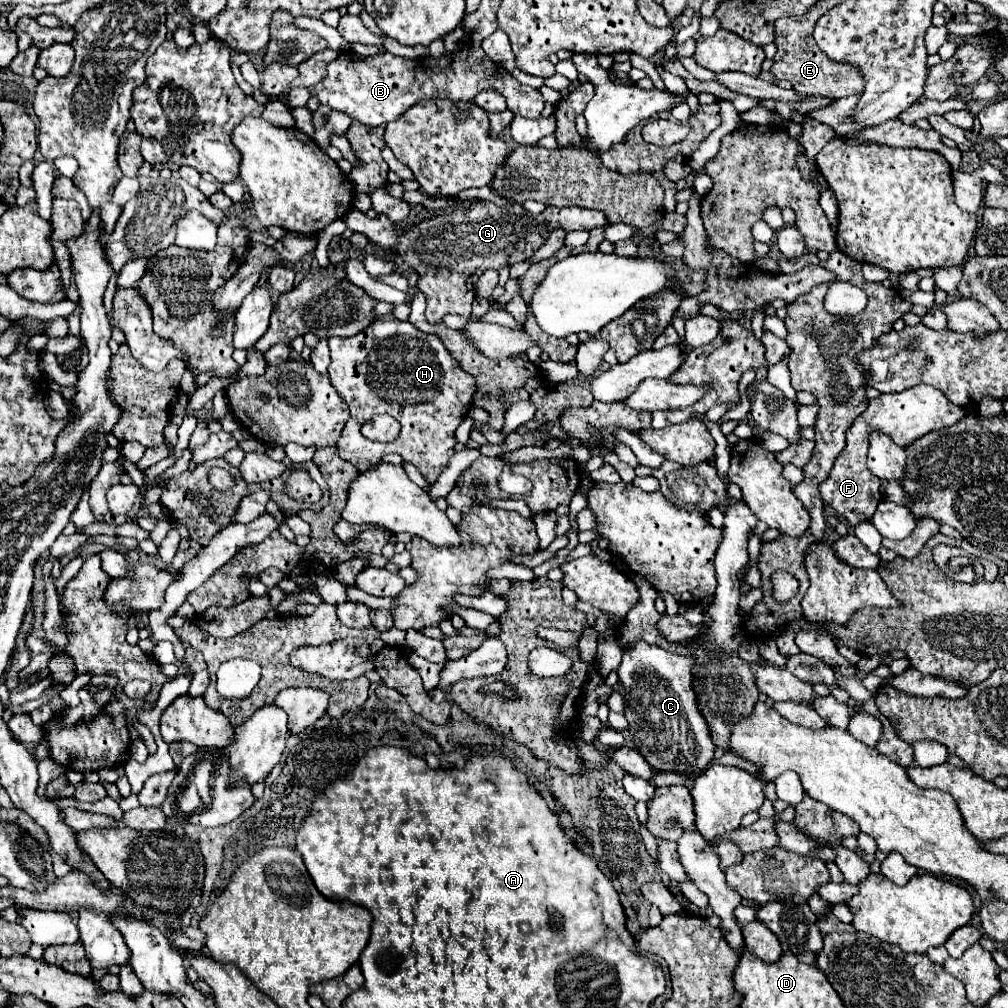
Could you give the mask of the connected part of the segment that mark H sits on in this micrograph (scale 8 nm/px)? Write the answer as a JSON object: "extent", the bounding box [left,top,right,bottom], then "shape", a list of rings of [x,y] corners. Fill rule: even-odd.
{"extent":[328,315,476,485],"shape":[[[392,315],[376,319],[360,335],[346,337],[346,339],[332,337],[328,339],[328,347],[332,359],[328,367],[330,381],[350,409],[350,419],[346,421],[346,427],[342,429],[342,435],[336,443],[340,457],[350,461],[358,471],[366,471],[372,463],[378,463],[382,455],[398,453],[402,455],[404,461],[418,467],[418,471],[424,475],[428,485],[434,485],[440,473],[444,471],[444,467],[448,465],[450,457],[454,455],[454,445],[456,445],[454,431],[458,429],[458,425],[464,421],[464,417],[472,407],[472,399],[476,393],[474,375],[468,375],[458,365],[458,361],[452,359],[450,351],[444,347],[438,335],[424,333],[416,329],[410,321],[400,321]],[[382,413],[394,417],[402,425],[400,435],[390,443],[370,441],[360,433],[362,425],[370,421],[372,415],[382,415]]]}

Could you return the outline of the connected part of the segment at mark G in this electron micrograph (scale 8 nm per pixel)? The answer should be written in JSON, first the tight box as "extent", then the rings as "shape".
{"extent":[342,201,608,323],"shape":[[[476,201],[466,209],[454,209],[448,215],[436,215],[434,219],[410,227],[408,233],[402,237],[392,233],[392,223],[388,221],[388,217],[368,219],[362,211],[350,209],[342,217],[342,221],[352,231],[360,231],[370,237],[370,241],[376,241],[376,245],[398,249],[400,257],[404,257],[414,269],[424,275],[428,323],[440,323],[444,315],[450,313],[470,315],[470,303],[476,295],[474,283],[478,281],[482,271],[502,269],[506,261],[518,263],[530,259],[544,245],[552,229],[562,227],[564,231],[590,231],[594,227],[608,225],[606,215],[594,209],[546,207],[540,215],[528,215],[520,203],[514,203],[512,207],[504,209],[488,201]]]}

